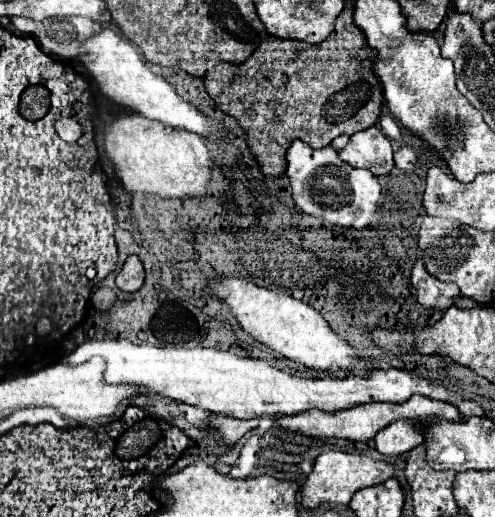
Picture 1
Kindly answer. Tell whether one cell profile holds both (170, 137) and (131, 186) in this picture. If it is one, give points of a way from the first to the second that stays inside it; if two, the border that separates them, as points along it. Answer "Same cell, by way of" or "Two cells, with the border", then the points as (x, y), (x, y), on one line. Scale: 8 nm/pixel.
Same cell, by way of (158, 164)

